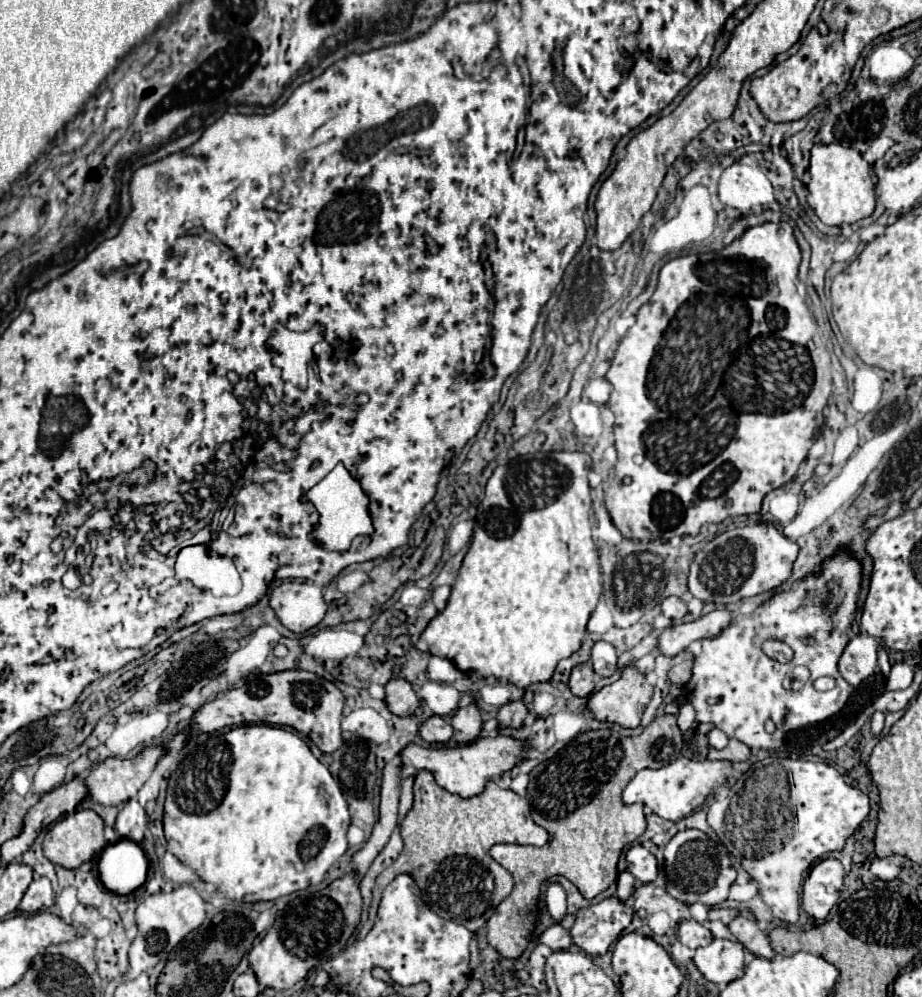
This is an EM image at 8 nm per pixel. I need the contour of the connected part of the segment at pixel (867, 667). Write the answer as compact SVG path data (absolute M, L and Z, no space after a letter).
M856 634L848 646L844 648L844 654L840 656L838 668L844 680L852 686L858 686L868 676L874 674L876 668L876 652L880 642L874 636L868 634Z

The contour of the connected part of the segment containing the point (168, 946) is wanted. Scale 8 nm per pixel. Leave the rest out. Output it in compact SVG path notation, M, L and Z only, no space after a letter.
M186 884L172 892L158 892L148 896L136 910L136 924L138 924L138 936L134 938L130 946L130 972L128 978L136 978L142 972L154 968L162 958L168 956L168 952L192 930L196 930L204 918L206 918L206 902L200 898L194 886Z

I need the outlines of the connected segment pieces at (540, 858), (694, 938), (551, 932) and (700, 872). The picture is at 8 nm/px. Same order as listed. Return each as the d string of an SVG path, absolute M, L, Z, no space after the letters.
M660 712L640 736L624 738L614 730L600 728L600 730L588 730L576 736L572 742L568 742L562 750L556 752L556 756L540 762L530 772L530 784L526 800L532 808L532 818L536 824L540 824L544 830L548 830L550 840L544 848L534 846L506 846L496 844L492 846L490 856L502 864L514 878L514 890L508 898L504 898L498 908L494 910L492 918L486 924L488 930L488 944L502 956L502 958L518 958L524 948L528 946L528 936L532 928L538 922L538 896L540 896L540 884L546 878L552 876L566 876L570 882L578 886L584 898L591 900L604 892L612 882L618 878L618 858L626 844L640 838L646 830L646 818L642 812L642 804L624 804L622 802L622 790L624 786L634 778L634 774L642 768L662 768L670 764L670 756L678 756L682 750L682 732L676 726L676 716Z
M684 920L680 924L678 940L688 948L700 948L700 946L706 946L712 942L712 934L702 924L698 924L694 920Z
M553 924L546 932L540 934L538 942L550 946L552 952L560 952L560 950L569 949L572 939L569 931L563 928L561 924Z
M684 830L678 832L664 850L664 872L666 872L666 890L672 898L682 900L684 904L702 902L706 906L714 906L726 900L730 886L734 884L736 870L730 864L728 850L708 838L700 830Z

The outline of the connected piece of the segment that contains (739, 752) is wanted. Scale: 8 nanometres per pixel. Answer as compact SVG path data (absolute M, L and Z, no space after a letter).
M730 740L728 746L722 750L710 748L710 752L708 752L710 760L730 760L730 762L742 762L742 760L748 760L750 756L752 756L750 748L746 748L746 744L742 744L738 740Z

